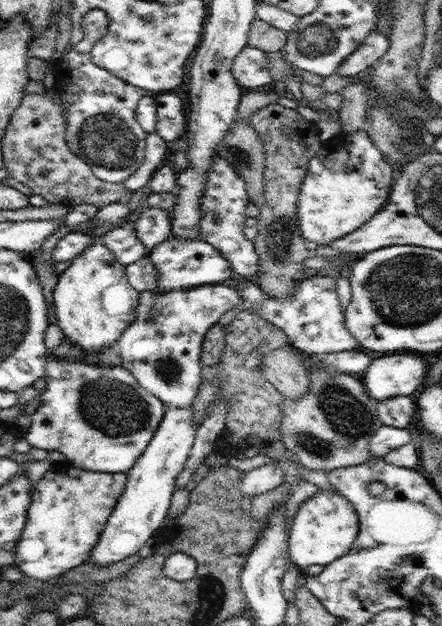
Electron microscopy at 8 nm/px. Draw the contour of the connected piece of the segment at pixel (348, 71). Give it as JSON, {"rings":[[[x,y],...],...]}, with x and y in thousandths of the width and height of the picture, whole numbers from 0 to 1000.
{"rings":[[[846,46],[808,77],[808,81],[776,96],[776,102],[765,110],[767,120],[781,123],[808,121],[810,117],[844,105],[853,96],[862,94],[876,85],[880,73],[876,58]]]}

